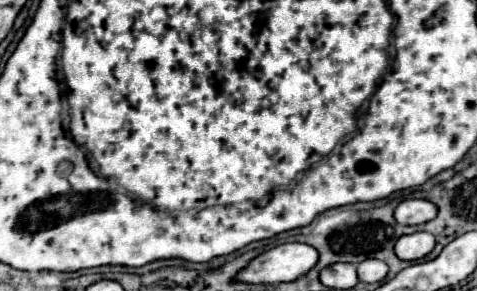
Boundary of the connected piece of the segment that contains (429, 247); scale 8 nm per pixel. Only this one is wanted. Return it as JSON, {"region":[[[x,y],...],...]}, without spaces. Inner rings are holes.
{"region":[[[413,233],[413,235],[403,235],[397,245],[395,253],[403,261],[417,261],[427,257],[435,247],[435,237],[431,233]]]}

